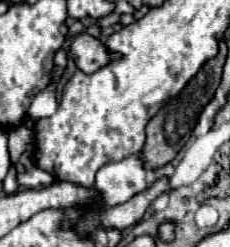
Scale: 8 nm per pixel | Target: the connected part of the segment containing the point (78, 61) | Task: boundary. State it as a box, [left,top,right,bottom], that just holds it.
[69,33,111,73]

